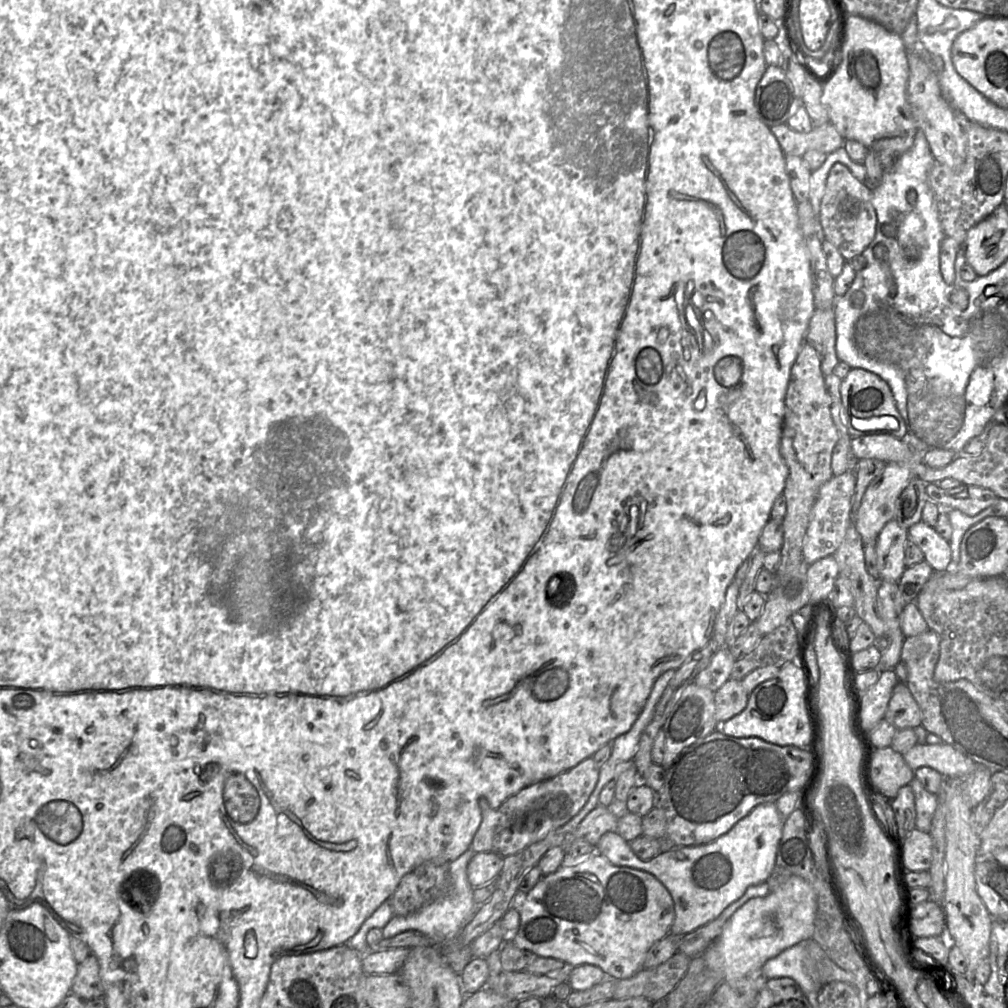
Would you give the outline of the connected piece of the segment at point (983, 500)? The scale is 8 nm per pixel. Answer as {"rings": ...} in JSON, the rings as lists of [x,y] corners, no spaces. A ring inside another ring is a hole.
{"rings":[[[937,484],[926,485],[926,495],[942,509],[957,509],[968,516],[975,516],[993,505],[998,496],[990,489],[961,484],[942,489]]]}

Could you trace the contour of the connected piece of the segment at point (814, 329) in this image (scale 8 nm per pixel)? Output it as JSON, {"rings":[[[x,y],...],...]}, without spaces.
{"rings":[[[834,308],[815,309],[805,335],[805,342],[817,352],[824,377],[832,374],[839,363],[836,353],[835,323]]]}

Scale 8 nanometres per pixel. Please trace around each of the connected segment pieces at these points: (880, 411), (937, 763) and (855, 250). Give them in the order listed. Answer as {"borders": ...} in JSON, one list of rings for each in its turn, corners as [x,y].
{"borders":[[[[851,368],[847,376],[842,379],[840,385],[842,407],[845,414],[845,425],[852,437],[867,435],[868,432],[859,431],[855,419],[864,419],[881,415],[891,415],[898,420],[897,429],[881,430],[879,433],[887,433],[895,438],[903,439],[906,435],[906,425],[901,417],[889,385],[878,375],[861,368]]],[[[917,743],[902,755],[912,770],[931,767],[940,772],[946,779],[965,778],[978,765],[952,745],[946,743],[934,745]]],[[[835,163],[831,167],[821,199],[820,220],[826,239],[846,261],[862,254],[875,237],[877,215],[871,195],[867,183],[856,179],[847,166]]]]}

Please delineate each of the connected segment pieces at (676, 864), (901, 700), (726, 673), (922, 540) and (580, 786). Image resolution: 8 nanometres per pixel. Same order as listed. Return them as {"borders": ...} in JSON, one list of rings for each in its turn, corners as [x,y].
{"borders":[[[[775,803],[761,804],[716,840],[698,846],[663,849],[648,861],[638,858],[617,831],[602,835],[595,847],[611,864],[648,872],[667,888],[675,910],[669,934],[683,936],[718,918],[749,886],[767,881],[775,866],[784,821]]],[[[906,683],[894,687],[884,719],[897,730],[922,725],[921,710]]],[[[720,647],[693,682],[716,692],[730,679],[735,662],[730,647]]],[[[920,521],[907,529],[907,538],[913,541],[924,553],[926,560],[935,572],[944,572],[951,562],[950,543],[934,527]]],[[[589,757],[555,777],[523,788],[498,808],[489,809],[485,805],[481,824],[470,849],[476,853],[493,852],[508,857],[545,839],[573,818],[586,804],[598,782],[599,771],[593,758]]]]}

